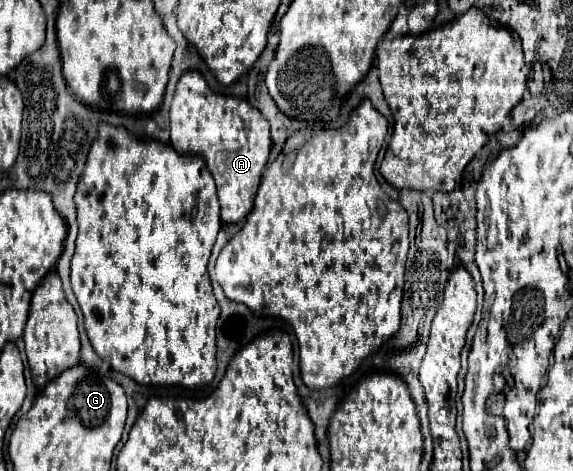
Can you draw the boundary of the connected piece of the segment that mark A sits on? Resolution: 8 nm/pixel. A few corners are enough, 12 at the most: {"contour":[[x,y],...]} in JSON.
{"contour":[[182,73],[170,145],[216,181],[222,223],[252,211],[270,147],[246,99]]}

